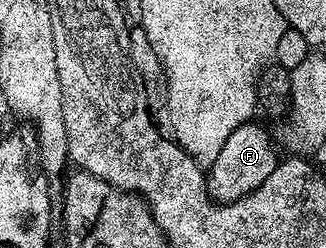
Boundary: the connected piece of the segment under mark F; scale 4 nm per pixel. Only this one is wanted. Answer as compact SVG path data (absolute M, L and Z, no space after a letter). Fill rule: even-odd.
M251 119L236 127L236 131L228 135L220 155L216 155L214 162L205 170L208 195L220 205L244 199L244 195L256 191L256 187L260 187L260 183L264 183L264 179L276 171L280 154L274 150L274 141L270 138L269 131L256 122L257 120Z

